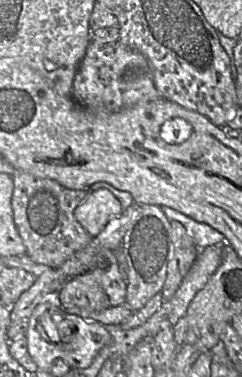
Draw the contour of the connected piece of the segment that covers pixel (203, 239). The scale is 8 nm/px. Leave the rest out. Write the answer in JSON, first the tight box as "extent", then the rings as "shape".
{"extent":[159,206,225,249],"shape":[[[167,206],[159,207],[161,207],[169,222],[177,221],[184,227],[186,233],[198,248],[202,249],[225,243],[223,234],[208,224],[198,222]]]}

